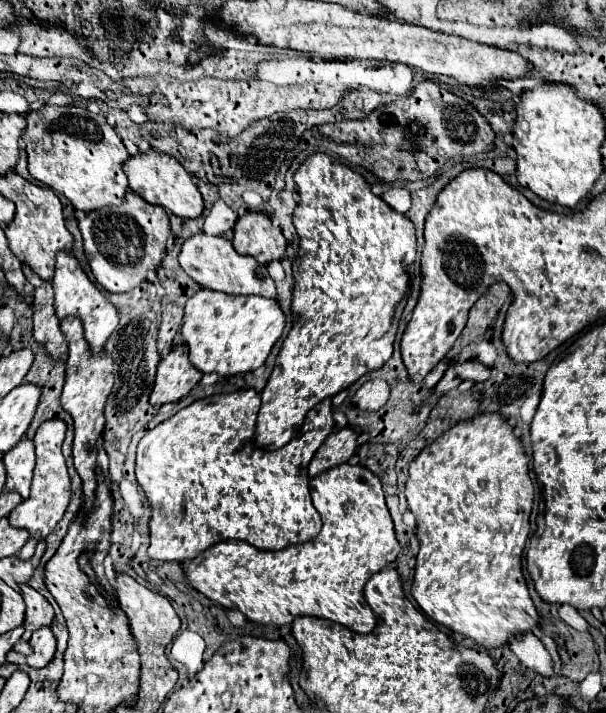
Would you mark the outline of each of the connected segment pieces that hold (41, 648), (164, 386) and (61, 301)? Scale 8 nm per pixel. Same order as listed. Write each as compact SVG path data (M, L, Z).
M40 628L40 632L32 634L30 646L32 654L26 656L26 664L32 668L44 668L56 652L56 638L50 628Z
M176 346L158 364L154 390L150 394L150 404L160 408L166 402L176 402L184 398L202 378L202 372L188 362L188 348Z
M62 254L56 258L56 272L54 272L54 306L56 306L56 316L60 322L64 322L66 318L80 318L82 326L84 326L84 338L90 344L90 352L92 354L100 354L108 342L108 336L114 332L116 324L118 324L118 312L116 308L108 302L108 298L88 280L88 276L84 274L84 270L80 268L78 260Z

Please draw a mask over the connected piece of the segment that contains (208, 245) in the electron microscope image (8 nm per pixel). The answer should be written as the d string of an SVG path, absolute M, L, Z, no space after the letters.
M204 232L190 236L182 244L178 260L180 260L180 266L184 268L184 272L190 278L194 278L202 288L220 290L220 292L226 292L226 294L236 294L236 296L238 294L240 296L258 294L258 296L266 296L266 298L276 296L276 286L274 286L274 280L268 276L266 266L252 260L252 256L238 254L234 250L232 242L222 238L222 236L208 236Z

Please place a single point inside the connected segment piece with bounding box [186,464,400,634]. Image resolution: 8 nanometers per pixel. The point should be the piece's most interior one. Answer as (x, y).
(324, 577)

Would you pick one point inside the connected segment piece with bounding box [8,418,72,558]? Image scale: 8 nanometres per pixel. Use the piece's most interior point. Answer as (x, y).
(51, 489)

